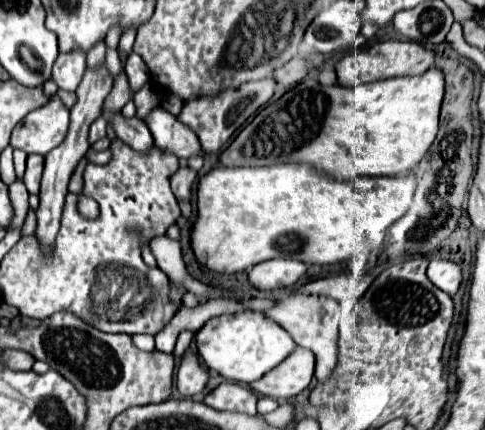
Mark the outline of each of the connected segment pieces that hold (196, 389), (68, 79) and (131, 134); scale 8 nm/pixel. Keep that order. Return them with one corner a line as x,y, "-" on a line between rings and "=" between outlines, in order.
185,354
176,375
176,387
179,394
185,398
195,396
203,392
207,382
209,382
209,370
201,363
199,354
=
59,54
53,66
53,82
59,90
75,92
85,74
85,54
=
117,114
117,118
113,118
113,128
117,130
119,140
123,140
135,152
147,154
153,148
153,136
149,134
145,122
137,122
135,118
123,118
121,114

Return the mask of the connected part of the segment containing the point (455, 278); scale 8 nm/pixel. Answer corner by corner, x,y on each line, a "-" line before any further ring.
433,258
427,268
427,278
445,294
453,296
461,284
461,268
455,262

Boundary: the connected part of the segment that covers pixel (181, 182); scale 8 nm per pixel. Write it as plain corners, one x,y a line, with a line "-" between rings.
179,168
177,174
173,176
171,188
173,188
173,194
179,202
189,202
191,200
191,186
193,186
195,176
197,174
191,168

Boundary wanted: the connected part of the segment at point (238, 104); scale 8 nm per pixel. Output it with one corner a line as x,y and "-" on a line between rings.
265,78
261,82
247,82
237,90
225,90
221,98
197,98
197,102
189,102
189,106
183,106
177,120
197,134
203,152
219,152
229,142
229,138
247,122
247,118
253,116
273,96
273,92
273,78

